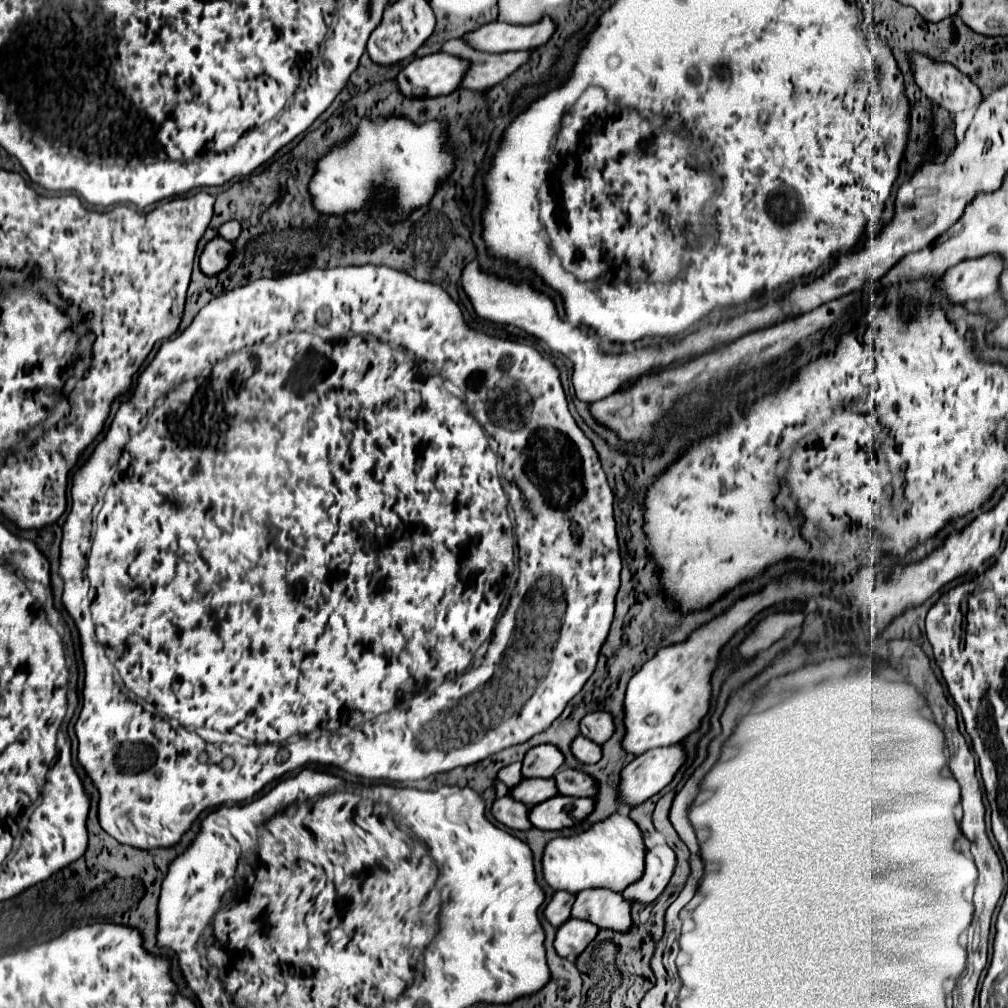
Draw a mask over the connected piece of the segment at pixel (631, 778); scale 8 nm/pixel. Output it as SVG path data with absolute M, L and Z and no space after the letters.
M671 744L671 746L665 746L665 748L651 748L647 752L643 752L641 756L637 756L631 764L627 764L623 768L621 784L619 784L619 800L627 808L639 806L647 798L661 792L673 780L677 770L685 764L685 760L687 760L687 752L685 752L683 744Z

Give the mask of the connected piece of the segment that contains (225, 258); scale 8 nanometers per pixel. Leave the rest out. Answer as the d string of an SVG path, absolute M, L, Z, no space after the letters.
M221 236L213 238L201 254L201 272L205 276L217 276L219 272L223 272L223 268L227 268L231 252L233 252L233 242L223 240Z

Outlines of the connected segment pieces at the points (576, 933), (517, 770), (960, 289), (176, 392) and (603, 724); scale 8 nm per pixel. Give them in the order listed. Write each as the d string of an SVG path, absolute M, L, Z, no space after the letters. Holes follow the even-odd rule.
M571 918L563 926L557 928L557 938L555 938L555 950L563 958L577 958L589 942L597 936L599 928L587 920L577 920Z
M515 762L511 766L505 766L501 772L499 772L499 780L505 782L505 786L511 790L515 784L519 784L519 780L523 780L521 776L521 764Z
M987 254L981 258L969 258L949 268L937 286L947 292L951 302L971 302L975 298L987 298L999 294L999 276L1005 262L999 254Z
M349 266L349 268L327 268L327 270L319 270L319 268L311 268L311 270L303 270L299 274L287 274L287 276L279 276L279 278L263 278L263 280L255 280L255 282L249 282L241 288L235 288L227 294L221 294L217 296L215 300L211 300L205 308L201 308L201 312L195 316L195 320L191 322L191 326L179 334L177 338L173 340L167 340L161 344L159 352L155 354L155 358L151 360L151 364L145 368L145 372L139 376L137 380L137 388L133 392L133 396L123 402L114 417L109 431L105 438L97 444L95 452L91 454L89 462L75 474L73 478L73 488L71 488L71 498L73 498L73 508L67 516L67 522L63 526L63 542L61 542L61 568L59 568L59 574L63 578L63 592L65 592L65 602L63 604L71 604L71 600L89 600L89 584L87 584L87 578L91 582L91 606L95 606L95 624L93 624L93 618L91 618L91 608L65 608L69 615L75 622L77 630L79 630L79 638L81 638L81 656L83 656L83 664L85 664L85 686L83 686L83 712L79 714L77 718L77 724L75 724L75 734L77 734L77 740L79 740L79 754L77 754L77 760L81 764L81 768L85 770L85 774L91 778L93 786L99 790L99 824L101 828L113 836L117 842L121 844L129 844L129 846L135 846L135 848L141 848L141 850L153 850L153 848L167 848L167 846L175 846L181 836L189 830L191 822L205 810L205 808L211 808L211 806L221 806L221 804L227 804L227 802L245 802L249 798L253 798L265 784L269 784L271 780L283 776L285 772L289 770L295 770L299 766L305 766L305 764L335 764L339 766L341 770L349 772L349 774L355 774L355 776L363 776L363 778L379 778L379 780L393 780L393 782L405 782L405 780L419 780L419 778L427 778L431 774L439 774L439 772L447 772L447 770L453 770L457 766L469 766L469 764L475 764L495 752L501 752L509 746L515 746L515 744L523 744L527 742L529 738L533 738L535 734L547 730L551 726L551 722L565 710L565 706L569 704L571 698L575 698L579 694L579 690L583 688L583 684L589 680L589 676L593 674L595 670L595 664L597 664L597 656L599 656L599 650L605 642L605 636L609 634L609 626L613 622L613 612L615 612L615 594L619 590L619 574L621 574L621 556L619 556L619 544L617 544L617 530L615 530L615 518L613 511L613 504L615 496L613 492L609 490L607 486L607 480L601 464L599 464L599 456L597 456L597 450L593 448L591 440L585 436L585 432L577 426L575 418L571 416L569 412L569 404L567 404L567 398L565 398L565 392L563 392L563 386L561 386L561 380L559 380L559 370L555 368L555 364L551 364L549 360L545 360L532 345L517 342L511 339L501 339L497 336L489 336L489 334L483 334L479 330L473 330L463 314L461 314L461 308L457 306L457 302L437 284L431 284L431 282L421 282L421 280L415 280L413 276L405 274L405 272L399 272L399 270L391 270L387 266ZM319 312L327 312L331 322L319 322L317 320L317 314ZM515 369L515 378L519 380L521 386L525 386L527 392L531 394L533 398L533 412L531 412L531 420L527 424L523 424L517 432L513 430L495 430L491 420L489 420L489 414L487 414L488 401L488 390L493 390L493 386L503 378L505 372ZM449 380L451 384L455 384L456 396L452 394L443 386L443 382ZM533 424L537 424L539 428L555 428L555 432L559 432L559 436L567 436L567 440L571 442L551 442L551 446L543 446L543 442L539 444L539 458L541 460L549 460L551 452L555 450L555 464L551 464L549 468L555 470L555 482L551 482L544 477L540 476L538 472L530 472L529 470L535 470L534 466L525 466L527 464L527 455L515 453L524 453L526 445L528 445L528 436L523 432L523 428L533 428ZM493 437L497 440L496 452L493 452L492 445L490 444L490 438ZM117 463L117 470L113 477L107 476L107 468L109 469ZM581 476L585 476L587 480L591 478L597 478L593 480L593 484L597 486L593 492L583 492L581 488ZM514 483L518 488L519 492L525 488L529 488L529 484L535 484L537 490L541 490L541 496L545 500L549 500L549 504L553 508L547 508L547 512L539 512L535 514L533 520L517 520L517 530L515 524L509 517L509 510L513 509L509 506L507 490L511 488L511 484ZM99 492L105 492L103 496L103 508L101 512L97 514L97 530L93 530L93 518L91 518L91 512L97 504L97 496ZM519 546L519 570L521 570L521 576L519 576L519 582L517 582L517 588L509 600L509 606L505 608L503 616L499 618L499 622L495 624L497 620L497 614L501 610L501 604L505 600L505 578L507 578L518 566L515 563L515 553L518 551ZM87 566L87 576L85 578L77 578L81 574L73 574L73 572L83 572ZM537 588L547 588L547 590L559 590L559 600L531 600L535 596L535 592L541 592ZM535 618L537 620L547 620L547 626L551 636L545 638L545 632L543 636L539 636L537 632L537 648L535 648L535 640L531 640L531 628L523 628L523 624L535 624ZM489 640L487 654L483 658L478 659L475 664L471 664L475 652L479 650L479 646L483 642ZM527 640L531 640L531 648L519 648L523 644L527 644ZM111 668L117 668L119 676L123 678L123 686L127 686L129 692L135 694L135 700L131 700L131 696L127 696L127 692L123 692L121 684L115 684L115 680L111 678ZM147 704L153 704L155 710L147 710ZM163 714L169 718L169 720L177 720L179 724L183 726L177 726L173 730L173 724L163 724ZM187 726L199 726L199 736L197 734L191 734L191 728L185 728ZM313 730L319 730L319 736L317 738L305 738L307 734L311 734ZM189 748L199 748L199 755L202 751L206 751L207 756L189 756Z
M599 710L599 712L593 712L593 714L587 714L583 720L581 720L581 734L597 744L605 744L615 732L615 722L613 722L613 716L605 710Z

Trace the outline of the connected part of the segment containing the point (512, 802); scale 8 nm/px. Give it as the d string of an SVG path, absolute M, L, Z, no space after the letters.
M509 794L503 796L503 798L497 798L491 812L501 824L505 824L511 830L529 830L529 828L533 828L533 824L529 822L529 808L523 802L511 798Z

